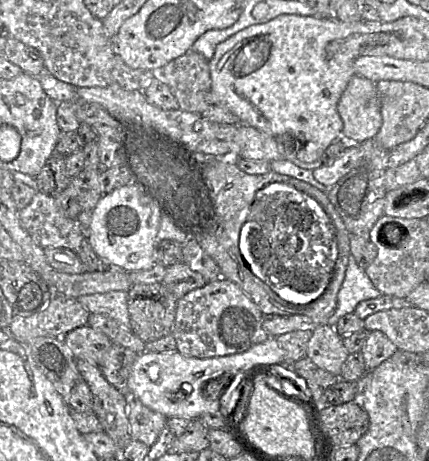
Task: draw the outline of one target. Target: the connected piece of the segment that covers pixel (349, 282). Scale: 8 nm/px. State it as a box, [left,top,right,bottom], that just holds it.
[326,254,382,326]

